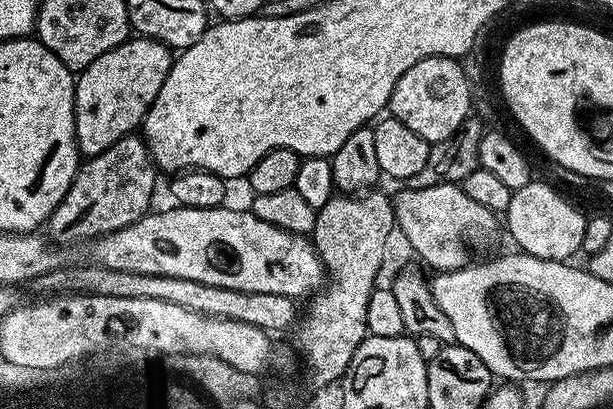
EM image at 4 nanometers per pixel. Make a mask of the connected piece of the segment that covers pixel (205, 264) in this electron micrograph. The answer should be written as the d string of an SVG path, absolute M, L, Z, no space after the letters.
M171 207L161 213L149 211L134 223L113 233L93 237L83 246L83 260L89 265L101 265L110 271L130 271L138 275L166 275L178 279L194 279L210 287L222 287L247 293L286 295L293 299L307 298L325 284L326 274L320 256L311 240L303 233L282 231L266 219L258 219L247 208L182 209Z

